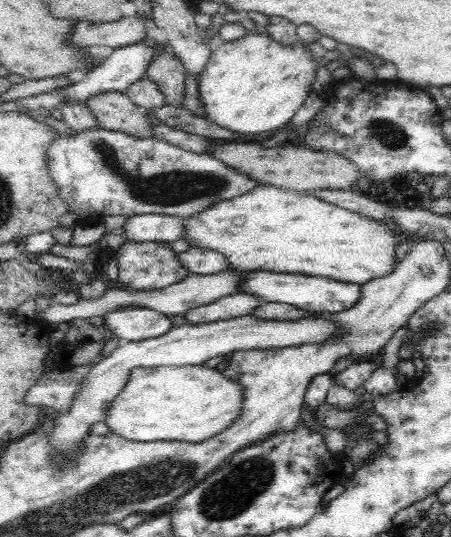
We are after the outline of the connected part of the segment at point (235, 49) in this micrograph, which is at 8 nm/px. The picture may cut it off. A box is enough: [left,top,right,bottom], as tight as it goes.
[197,30,316,136]

